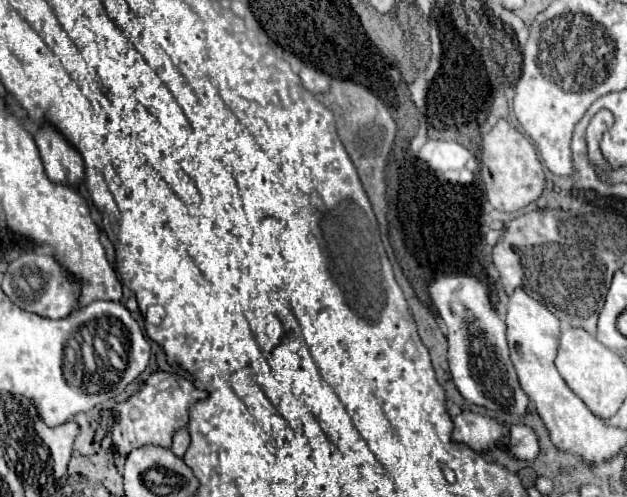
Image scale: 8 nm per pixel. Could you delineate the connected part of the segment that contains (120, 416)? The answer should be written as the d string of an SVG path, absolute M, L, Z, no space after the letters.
M156 370L148 376L148 380L144 382L140 394L130 396L124 402L118 402L112 412L114 412L114 426L112 426L112 446L110 452L118 454L118 456L128 456L134 448L140 446L162 446L162 448L170 448L174 432L182 430L188 426L188 408L200 400L204 400L208 394L200 392L194 388L194 384L186 378L178 378L178 386L166 386L166 380L170 378L168 372L164 370Z

